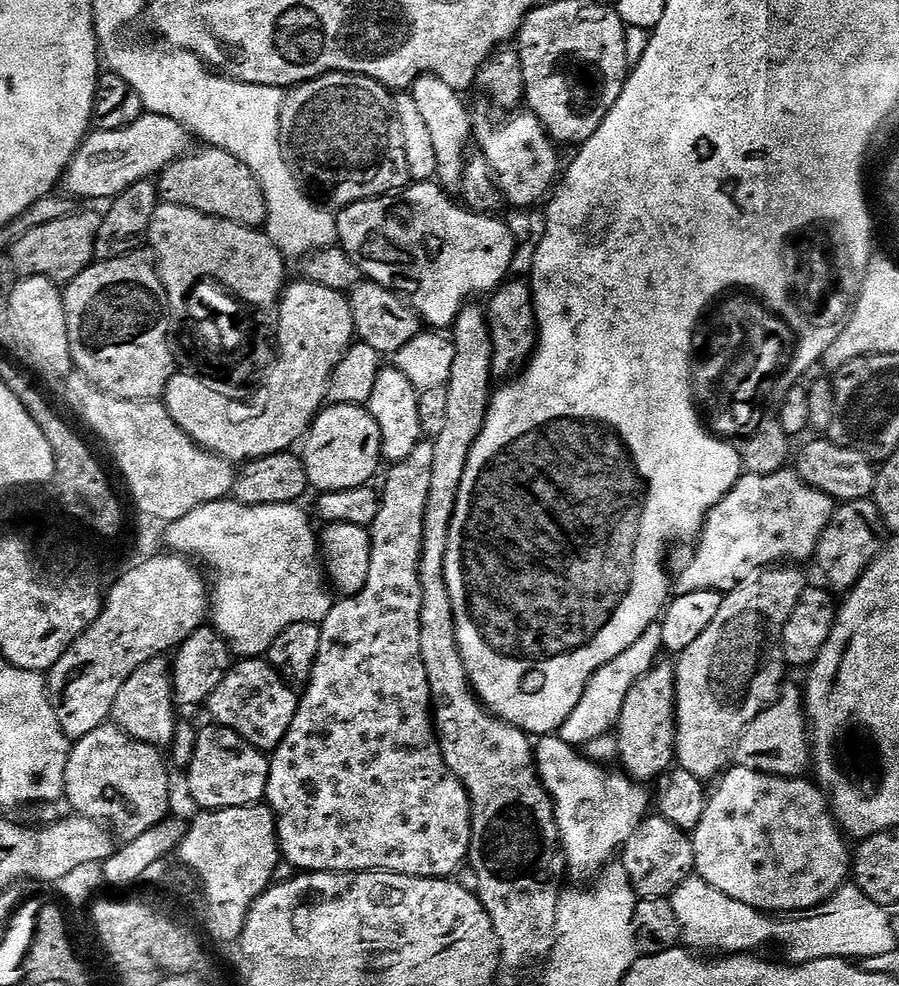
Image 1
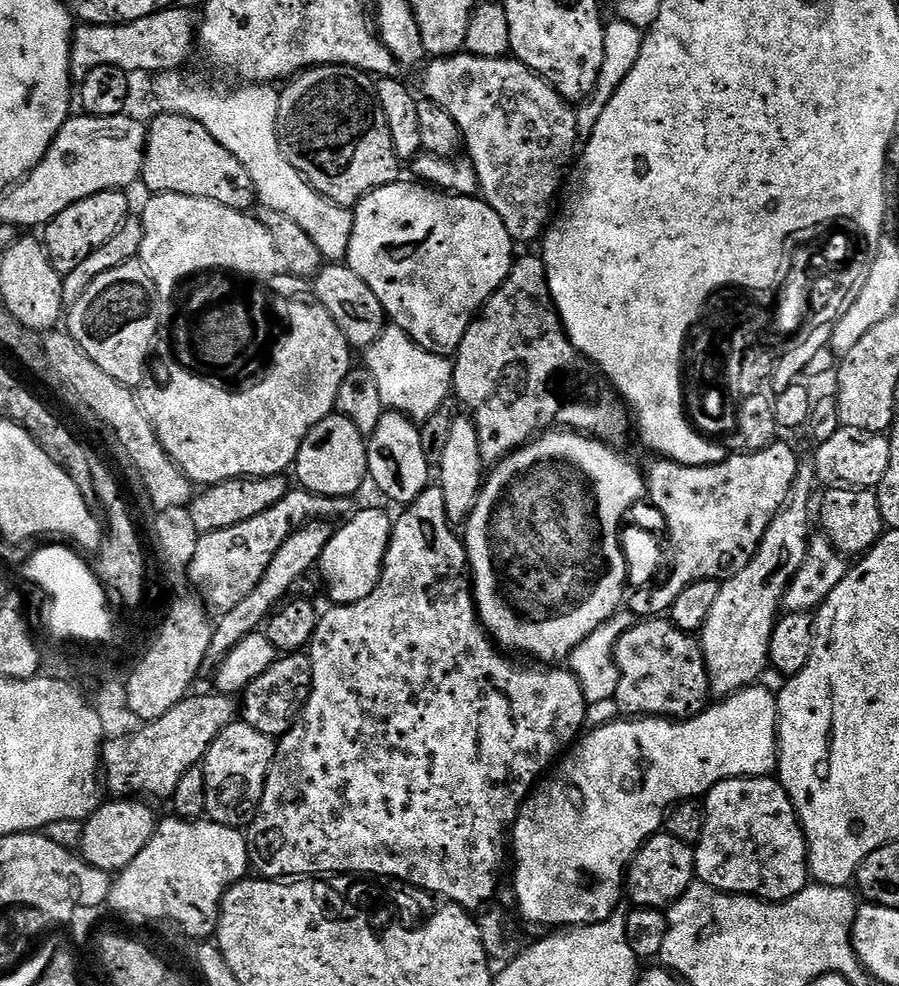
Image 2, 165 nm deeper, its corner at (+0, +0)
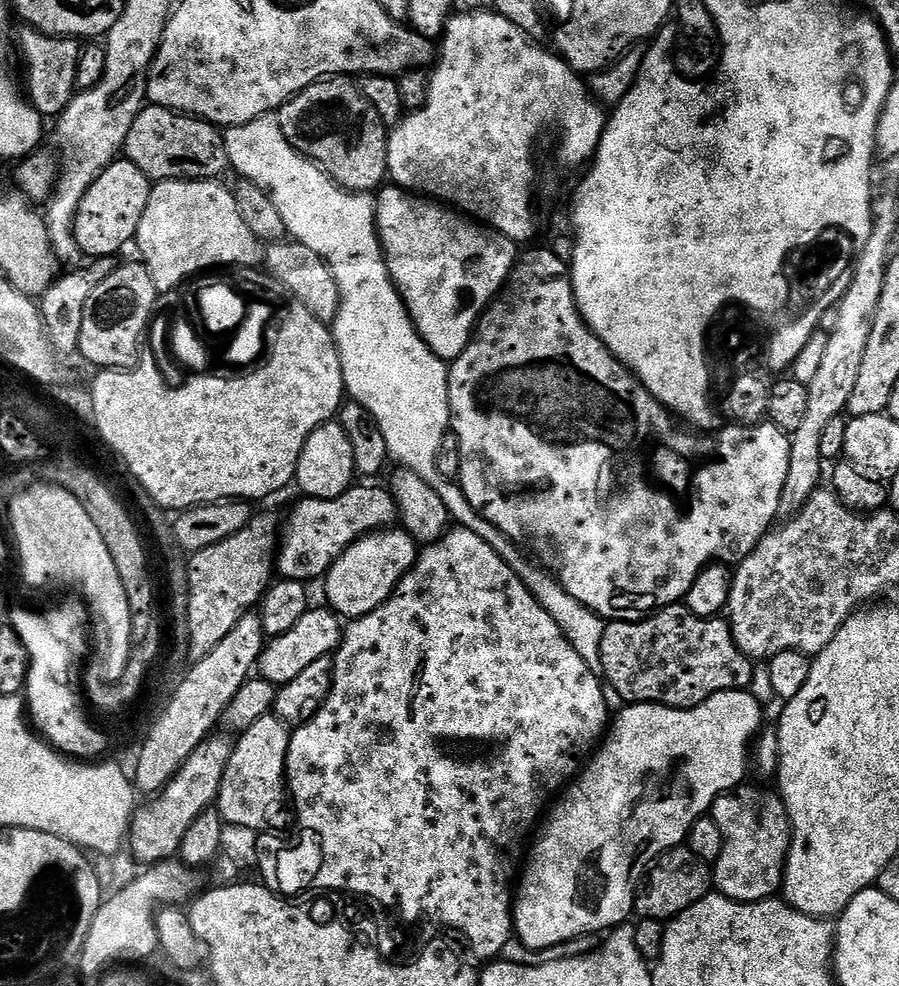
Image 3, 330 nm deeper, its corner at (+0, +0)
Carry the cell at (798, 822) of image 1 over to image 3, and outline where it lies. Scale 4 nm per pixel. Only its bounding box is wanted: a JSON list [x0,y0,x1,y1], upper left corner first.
[711,786,792,904]

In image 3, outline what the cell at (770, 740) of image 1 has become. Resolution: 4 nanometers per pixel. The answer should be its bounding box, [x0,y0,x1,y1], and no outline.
[512,688,762,952]

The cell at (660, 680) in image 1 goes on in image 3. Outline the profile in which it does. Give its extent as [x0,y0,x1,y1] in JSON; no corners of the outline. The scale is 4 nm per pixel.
[600,603,753,708]

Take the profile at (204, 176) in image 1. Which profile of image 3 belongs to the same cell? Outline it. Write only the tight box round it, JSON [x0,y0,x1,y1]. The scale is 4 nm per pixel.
[122,106,233,182]

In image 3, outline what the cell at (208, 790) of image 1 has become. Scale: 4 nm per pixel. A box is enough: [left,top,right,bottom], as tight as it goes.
[214,714,292,834]

